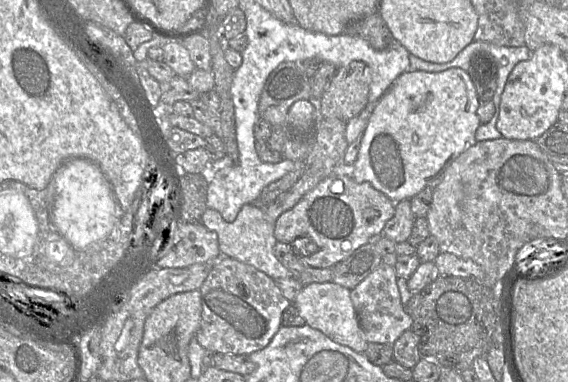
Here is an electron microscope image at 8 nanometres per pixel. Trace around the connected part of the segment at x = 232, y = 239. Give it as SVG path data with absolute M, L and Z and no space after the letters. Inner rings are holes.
M259 203L242 206L233 222L226 222L217 210L207 208L201 217L201 222L206 228L217 234L222 256L251 265L272 279L294 276L293 272L279 262L273 252L274 245L277 243L274 236L275 225L265 219L264 208Z

